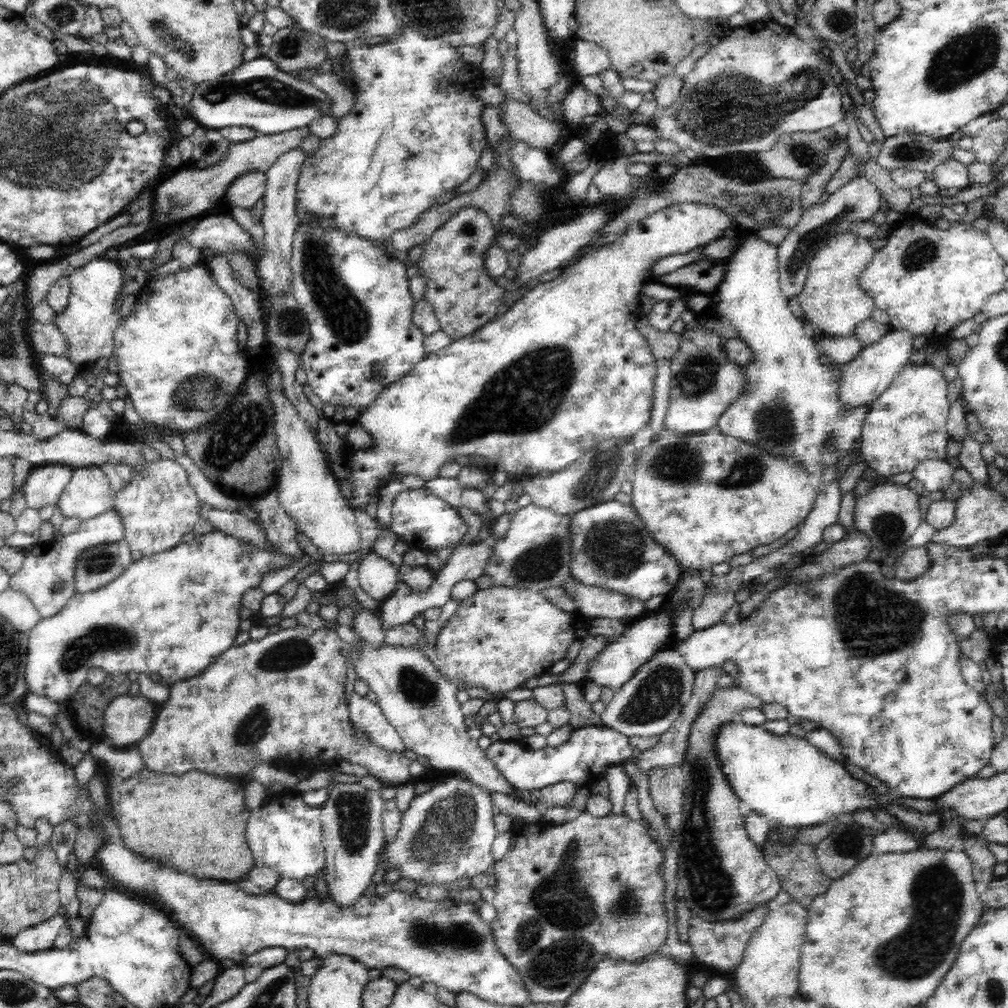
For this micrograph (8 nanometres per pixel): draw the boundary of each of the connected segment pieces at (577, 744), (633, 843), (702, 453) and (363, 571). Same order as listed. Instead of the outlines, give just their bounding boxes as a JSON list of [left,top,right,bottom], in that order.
[[485,726,633,790],[491,811,670,1005],[631,425,818,571],[357,550,399,603]]

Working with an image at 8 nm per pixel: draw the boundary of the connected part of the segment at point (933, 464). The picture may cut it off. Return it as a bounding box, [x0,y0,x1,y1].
[912,460,953,494]

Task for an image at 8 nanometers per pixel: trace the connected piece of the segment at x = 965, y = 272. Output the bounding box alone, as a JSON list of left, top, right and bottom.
[857,212,1007,339]

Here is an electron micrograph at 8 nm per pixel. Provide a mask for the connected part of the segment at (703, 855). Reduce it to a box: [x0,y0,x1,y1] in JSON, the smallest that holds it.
[672,684,782,923]

